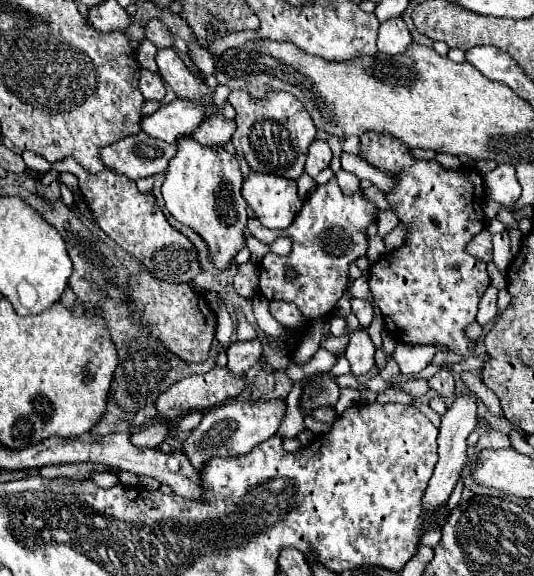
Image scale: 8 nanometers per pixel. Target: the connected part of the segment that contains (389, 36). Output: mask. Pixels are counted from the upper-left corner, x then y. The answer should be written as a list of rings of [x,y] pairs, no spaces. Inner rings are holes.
[[[395,17],[391,21],[381,23],[379,29],[379,51],[385,55],[401,55],[405,53],[413,43],[413,37],[401,17]]]

